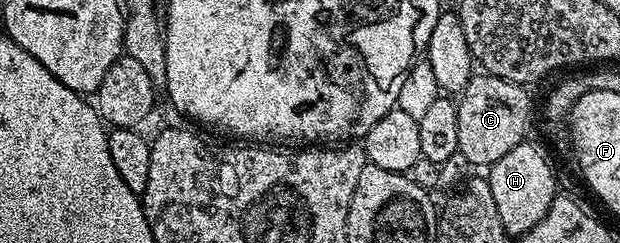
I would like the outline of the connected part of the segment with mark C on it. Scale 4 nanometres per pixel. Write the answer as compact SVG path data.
M487 73L479 74L471 74L468 83L457 98L456 123L459 124L457 147L458 151L466 157L469 166L486 169L502 159L508 151L512 151L512 148L518 146L522 140L525 140L532 111L532 101L528 95L529 90L525 86L500 79L499 76L492 76Z

